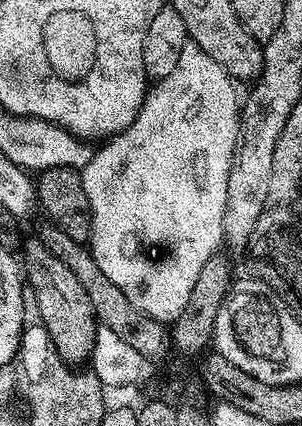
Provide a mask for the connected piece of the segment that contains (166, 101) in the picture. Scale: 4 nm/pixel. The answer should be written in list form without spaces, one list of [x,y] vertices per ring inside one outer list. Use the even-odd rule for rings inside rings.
[[[186,43],[184,49],[181,50],[177,66],[170,71],[168,77],[158,81],[144,96],[143,105],[139,107],[135,121],[124,132],[118,132],[117,135],[110,137],[104,143],[107,144],[104,148],[96,147],[94,158],[81,169],[87,207],[91,210],[91,239],[89,241],[91,257],[95,259],[97,266],[101,266],[101,274],[105,274],[105,278],[109,278],[109,282],[113,282],[113,286],[117,286],[117,290],[121,290],[121,294],[125,294],[125,298],[133,302],[133,306],[137,306],[139,312],[145,313],[154,320],[173,322],[183,313],[185,302],[189,302],[189,293],[193,291],[193,285],[197,283],[197,273],[205,267],[205,262],[209,262],[211,256],[220,251],[223,244],[225,194],[229,194],[229,170],[235,161],[235,143],[239,133],[241,111],[240,101],[238,99],[235,101],[234,86],[236,87],[232,77],[227,75],[224,68],[217,66],[217,62],[213,62],[213,58],[209,58],[209,54],[201,50],[201,46]]]

